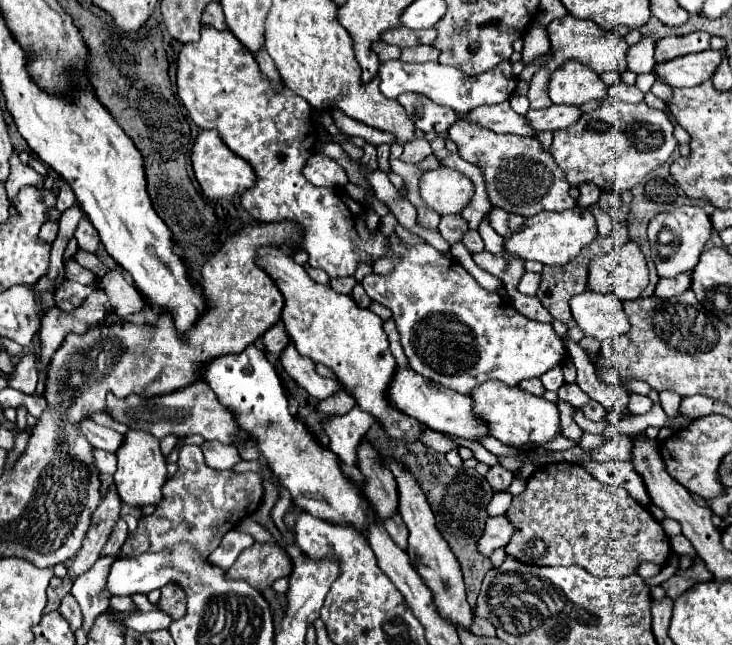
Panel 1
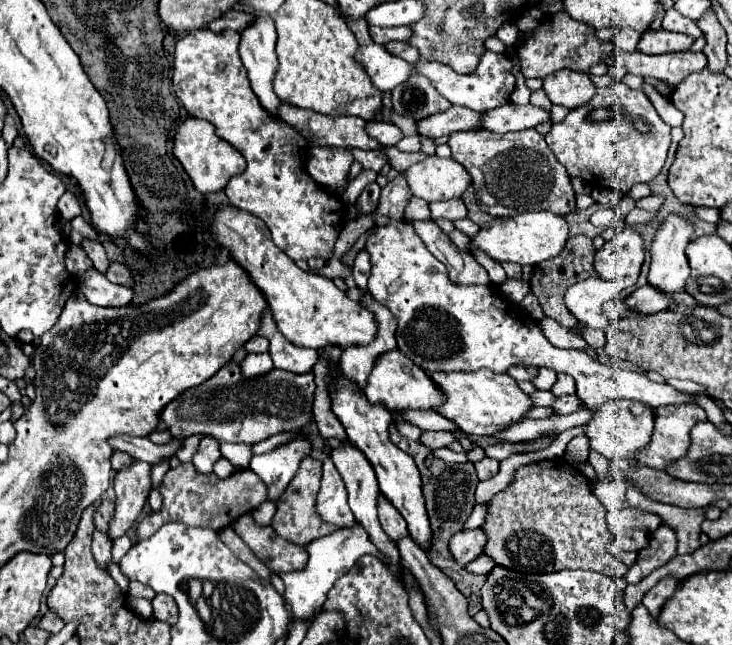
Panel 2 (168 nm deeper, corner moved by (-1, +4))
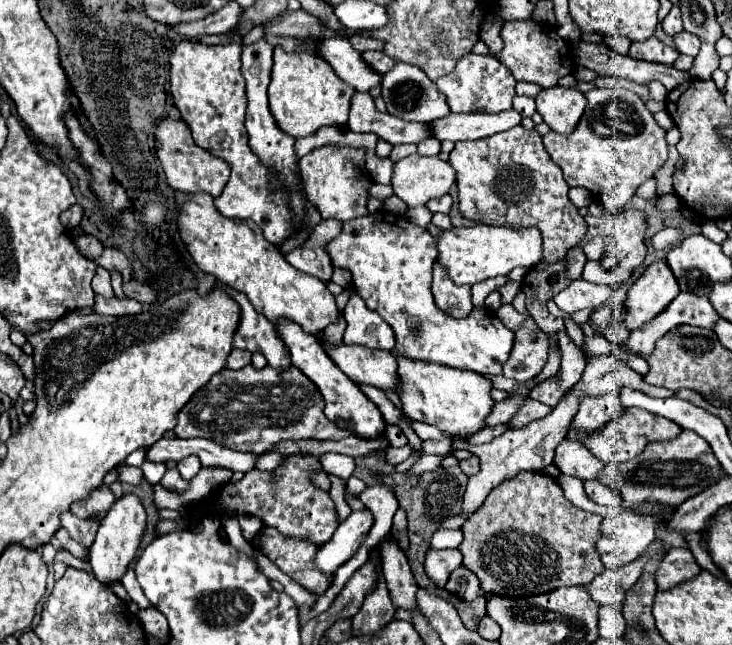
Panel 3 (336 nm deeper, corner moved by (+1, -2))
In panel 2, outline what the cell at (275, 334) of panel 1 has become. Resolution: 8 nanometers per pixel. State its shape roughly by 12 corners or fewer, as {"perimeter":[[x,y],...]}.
{"perimeter":[[251,337],[245,343],[247,353],[267,353],[269,341]]}

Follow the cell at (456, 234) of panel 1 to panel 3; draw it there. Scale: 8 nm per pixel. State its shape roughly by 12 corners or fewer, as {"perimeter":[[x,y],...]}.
{"perimeter":[[451,195],[431,199],[427,207],[431,213],[449,213],[453,207]]}

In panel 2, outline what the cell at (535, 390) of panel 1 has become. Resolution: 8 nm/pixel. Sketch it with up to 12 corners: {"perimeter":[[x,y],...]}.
{"perimeter":[[513,365],[507,371],[515,381],[531,381],[537,367]]}

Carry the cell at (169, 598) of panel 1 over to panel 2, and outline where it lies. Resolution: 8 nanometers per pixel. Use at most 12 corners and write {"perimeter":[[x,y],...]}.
{"perimeter":[[163,593],[151,601],[153,617],[171,627],[177,623],[177,605]]}

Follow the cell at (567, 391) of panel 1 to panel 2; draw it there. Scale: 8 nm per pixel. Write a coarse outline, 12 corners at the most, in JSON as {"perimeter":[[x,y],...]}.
{"perimeter":[[535,391],[531,403],[535,407],[549,407],[555,395],[549,391]]}

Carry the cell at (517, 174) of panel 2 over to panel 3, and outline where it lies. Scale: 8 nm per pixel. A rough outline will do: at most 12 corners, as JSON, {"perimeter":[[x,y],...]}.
{"perimeter":[[533,129],[459,141],[461,215],[539,227],[543,261],[587,233]]}

